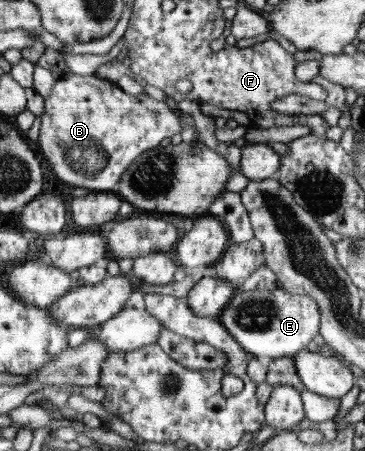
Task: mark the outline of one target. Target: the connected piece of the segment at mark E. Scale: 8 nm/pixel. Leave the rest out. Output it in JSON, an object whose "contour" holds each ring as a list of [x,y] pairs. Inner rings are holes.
{"contour":[[[280,287],[272,291],[243,291],[238,288],[218,320],[239,342],[243,351],[266,361],[293,357],[297,352],[305,350],[313,337],[319,335],[321,315],[317,303],[307,295],[292,295]]]}

